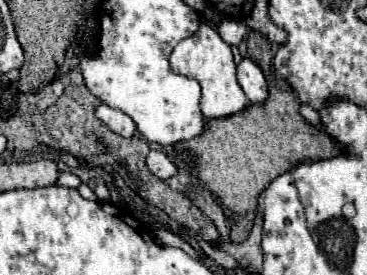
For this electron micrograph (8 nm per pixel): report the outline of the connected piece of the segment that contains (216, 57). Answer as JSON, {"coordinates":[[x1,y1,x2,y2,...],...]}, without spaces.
{"coordinates":[[201,24,193,36,181,40,175,46,175,50,171,52,171,70,201,84,201,112,205,118,231,116,249,106,249,100,235,78,235,62,231,48,207,24]]}

